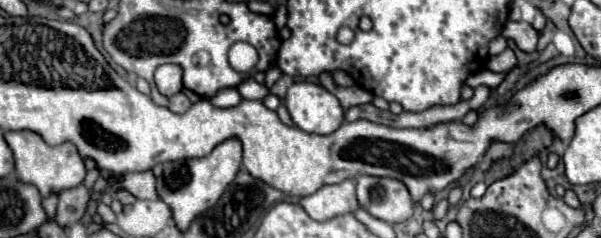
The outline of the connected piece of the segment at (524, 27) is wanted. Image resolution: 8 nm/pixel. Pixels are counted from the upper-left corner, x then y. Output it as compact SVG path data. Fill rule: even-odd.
M508 20L502 30L502 36L513 40L520 50L526 50L527 53L534 52L538 46L538 32L528 22Z

